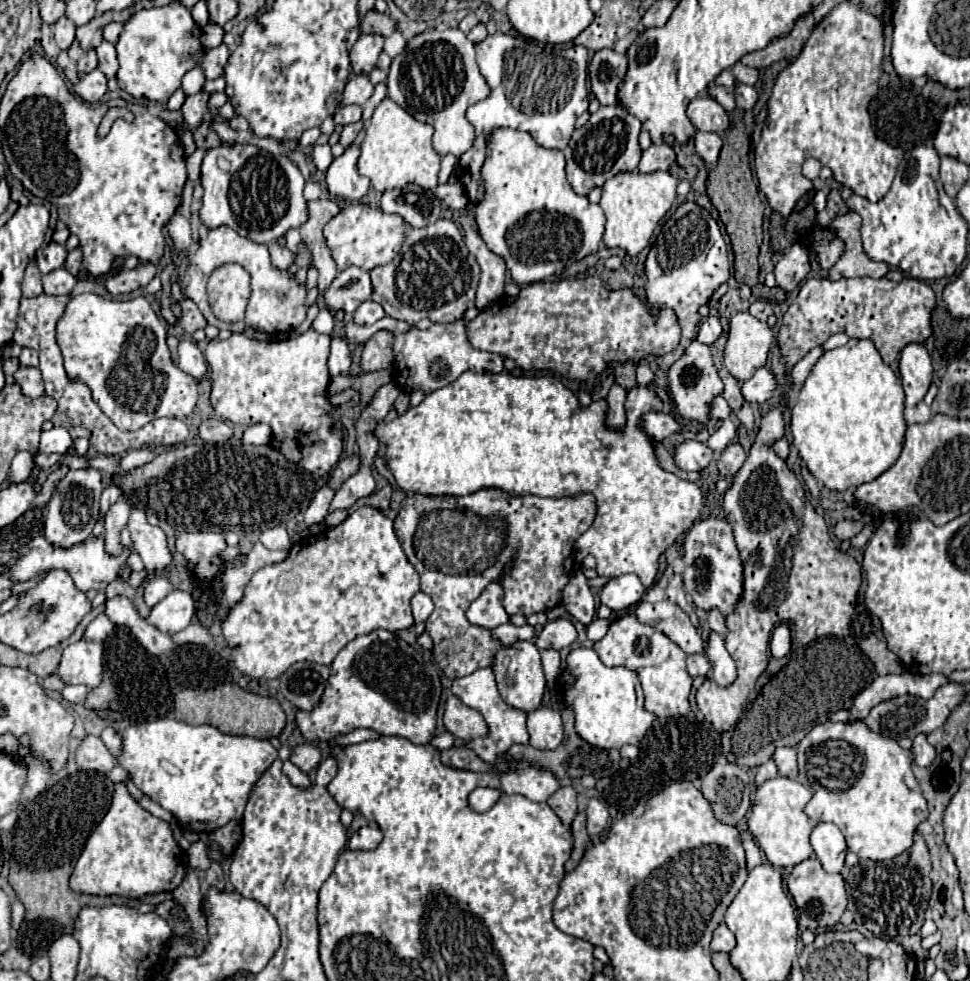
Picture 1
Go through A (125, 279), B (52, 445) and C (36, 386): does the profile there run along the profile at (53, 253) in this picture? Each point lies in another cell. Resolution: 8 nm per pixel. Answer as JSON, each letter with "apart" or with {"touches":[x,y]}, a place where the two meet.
{"A":"apart","B":"apart","C":"apart"}

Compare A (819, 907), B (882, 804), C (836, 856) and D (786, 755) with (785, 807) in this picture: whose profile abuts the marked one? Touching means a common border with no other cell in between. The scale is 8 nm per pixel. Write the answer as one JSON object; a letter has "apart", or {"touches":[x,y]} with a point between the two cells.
{"A":{"touches":[800,862]},"B":{"touches":[807,801]},"C":{"touches":[809,839]},"D":{"touches":[787,777]}}

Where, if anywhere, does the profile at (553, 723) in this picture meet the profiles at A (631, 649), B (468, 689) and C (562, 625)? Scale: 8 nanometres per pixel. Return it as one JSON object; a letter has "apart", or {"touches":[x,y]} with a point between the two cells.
{"A":"apart","B":{"touches":[526,729]},"C":"apart"}

